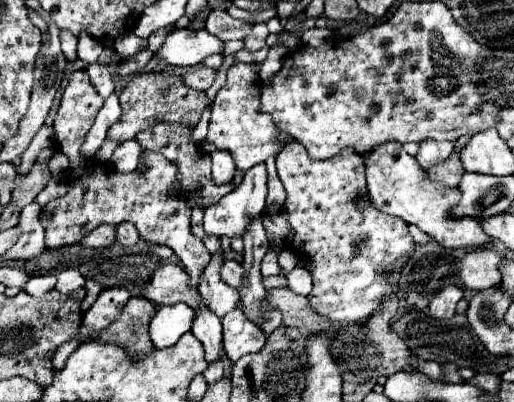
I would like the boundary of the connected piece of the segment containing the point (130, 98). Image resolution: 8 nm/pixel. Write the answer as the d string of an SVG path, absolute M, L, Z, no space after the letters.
M139 72L135 74L119 94L119 102L123 108L121 118L109 128L107 136L113 140L131 140L141 130L147 130L159 122L175 122L175 124L187 124L195 126L203 112L211 106L211 98L207 92L193 90L185 86L181 76L169 76L165 72Z

